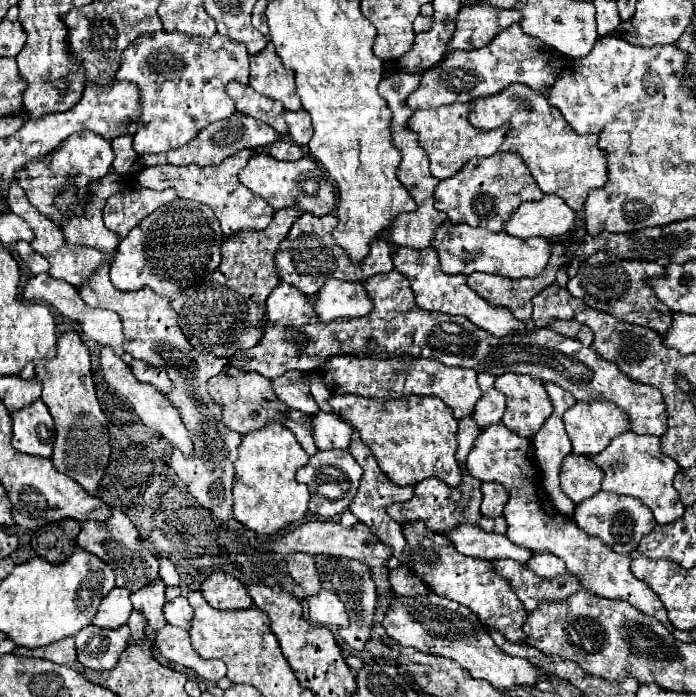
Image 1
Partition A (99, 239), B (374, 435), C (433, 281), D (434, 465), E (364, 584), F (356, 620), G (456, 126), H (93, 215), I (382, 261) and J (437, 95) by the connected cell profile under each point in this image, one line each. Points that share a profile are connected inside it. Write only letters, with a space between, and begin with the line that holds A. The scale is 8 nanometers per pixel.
A H
B D
C
E F
G
I
J

